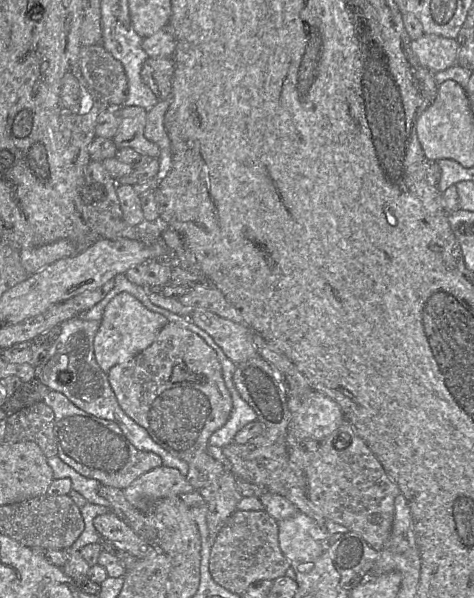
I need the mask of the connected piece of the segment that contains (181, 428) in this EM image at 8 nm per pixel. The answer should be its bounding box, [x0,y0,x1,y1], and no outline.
[107,323,232,490]

